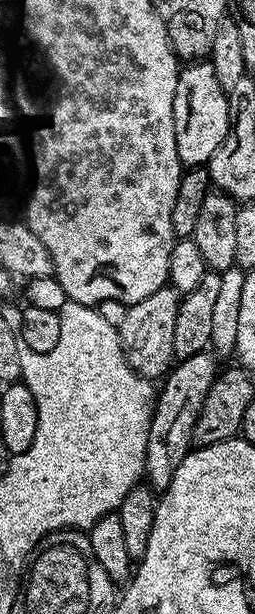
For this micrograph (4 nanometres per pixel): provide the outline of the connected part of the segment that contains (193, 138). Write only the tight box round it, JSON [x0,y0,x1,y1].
[174,61,230,168]

